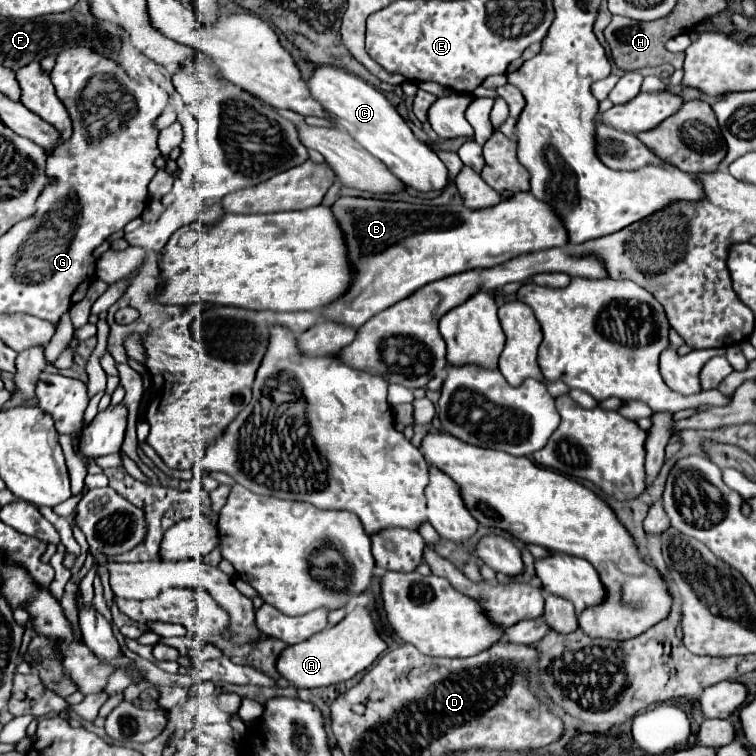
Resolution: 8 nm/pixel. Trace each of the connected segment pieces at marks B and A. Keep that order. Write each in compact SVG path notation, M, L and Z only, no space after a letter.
M517 192L493 208L469 210L463 204L435 208L379 198L339 196L331 206L343 232L353 280L347 294L323 306L323 320L359 328L377 312L393 306L417 288L471 268L491 268L519 254L567 244L567 232L555 212L531 192Z
M357 606L349 612L337 626L325 628L319 634L313 634L307 642L299 642L287 646L275 662L275 668L281 678L285 678L295 688L319 688L345 682L369 668L373 660L387 648L387 644L379 638L375 624L367 612L367 608Z

